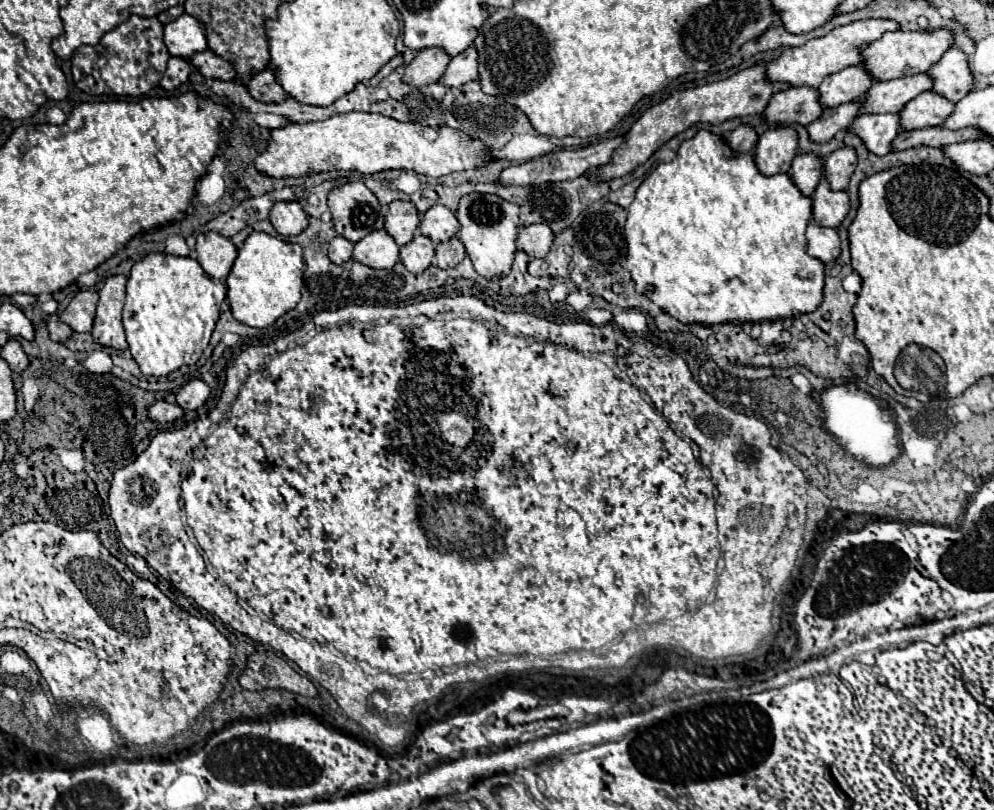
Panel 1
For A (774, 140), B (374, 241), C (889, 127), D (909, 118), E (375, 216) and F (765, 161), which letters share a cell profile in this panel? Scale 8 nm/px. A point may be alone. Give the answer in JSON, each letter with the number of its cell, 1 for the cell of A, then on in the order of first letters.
{"A":1,"B":2,"C":3,"D":4,"E":5,"F":1}

